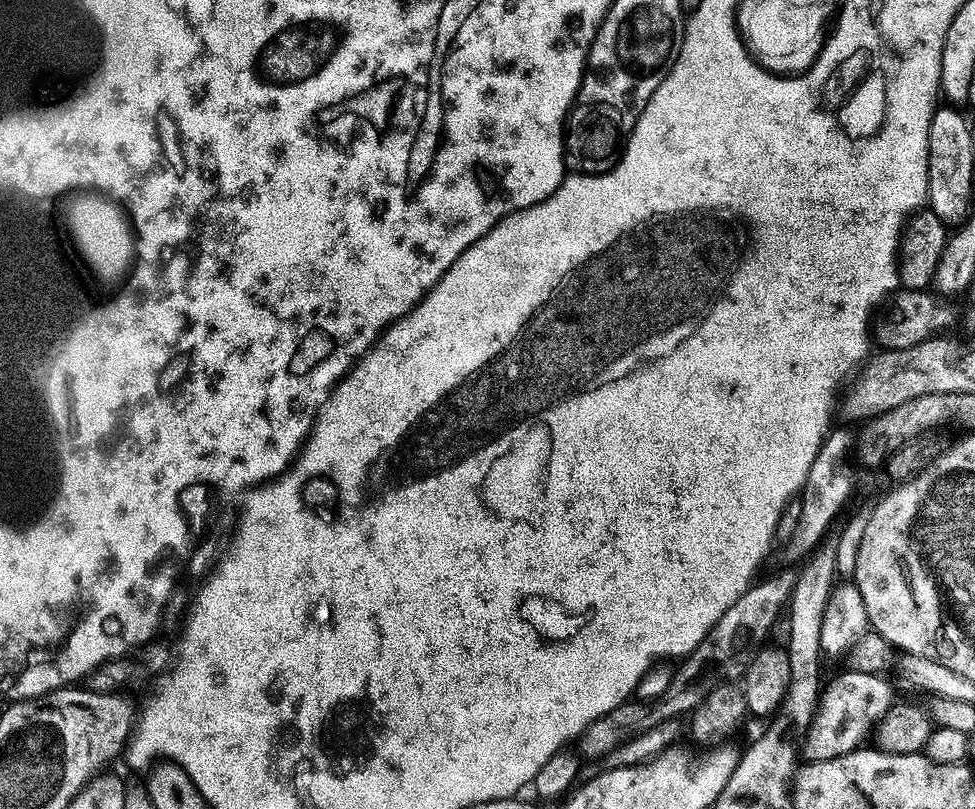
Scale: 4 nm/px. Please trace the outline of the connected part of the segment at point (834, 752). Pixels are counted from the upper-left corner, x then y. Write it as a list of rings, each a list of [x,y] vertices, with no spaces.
[[[851,668],[845,670],[821,691],[821,705],[804,739],[807,761],[828,761],[855,752],[867,741],[864,740],[867,736],[869,739],[876,732],[880,720],[892,708],[892,688],[884,676],[862,674]]]

